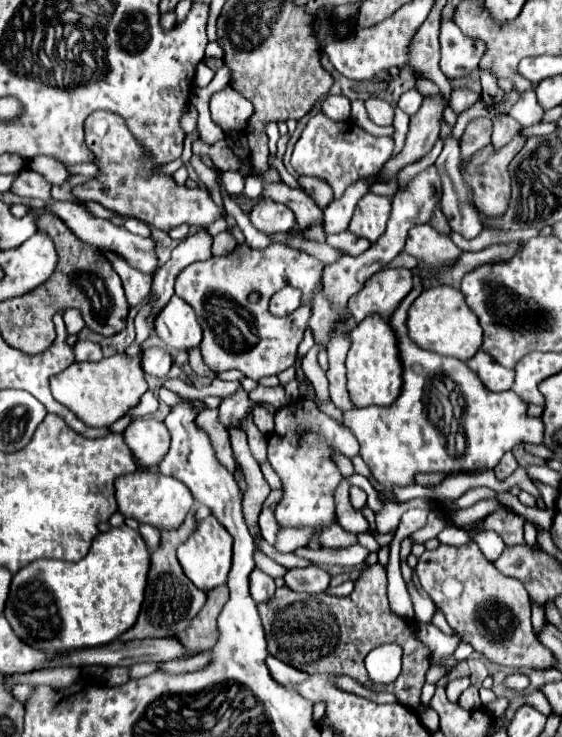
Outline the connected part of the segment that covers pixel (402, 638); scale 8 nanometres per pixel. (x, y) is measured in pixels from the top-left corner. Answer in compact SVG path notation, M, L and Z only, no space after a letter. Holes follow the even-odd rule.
M380 562L368 566L360 574L360 578L354 582L352 594L346 598L328 596L324 592L298 594L282 586L276 590L272 600L258 604L258 612L264 624L268 652L278 660L306 674L346 674L362 686L370 688L372 692L394 694L404 706L414 708L420 704L420 690L426 682L426 672L430 668L428 650L424 650L424 646L416 642L416 630L412 630L412 620L400 618L390 610L386 598L386 570ZM382 644L398 644L404 650L402 672L388 686L372 684L364 668L366 654Z

